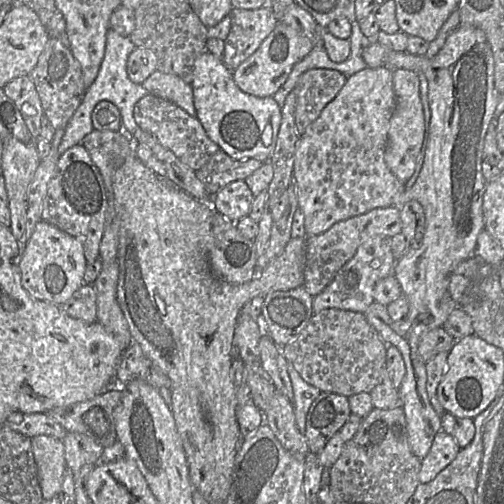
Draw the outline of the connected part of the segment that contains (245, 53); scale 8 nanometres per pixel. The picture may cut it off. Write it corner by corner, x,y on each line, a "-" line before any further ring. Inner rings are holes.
269,6
258,9
233,9
231,28
224,41
222,61
234,72
250,57
279,23

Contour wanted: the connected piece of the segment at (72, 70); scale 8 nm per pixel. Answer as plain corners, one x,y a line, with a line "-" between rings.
49,37
36,66
28,76
35,85
48,123
55,131
64,129
79,107
87,89
79,62
74,58
64,38

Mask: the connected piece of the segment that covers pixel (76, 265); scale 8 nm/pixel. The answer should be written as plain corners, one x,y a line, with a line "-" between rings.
45,221
37,223
18,262
21,284
27,293
34,299
56,305
65,304
83,286
87,265
82,243

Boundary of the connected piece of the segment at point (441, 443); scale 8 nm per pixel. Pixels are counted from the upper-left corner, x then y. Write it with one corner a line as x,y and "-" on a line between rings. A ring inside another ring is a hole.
440,430
436,433
431,448
421,460
418,479
420,483
432,481
457,456
461,447
448,433

